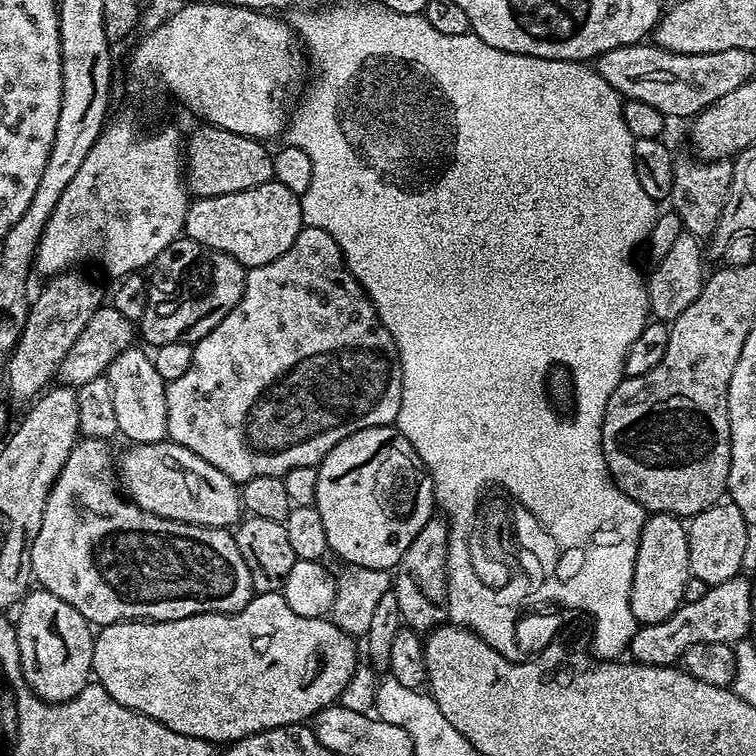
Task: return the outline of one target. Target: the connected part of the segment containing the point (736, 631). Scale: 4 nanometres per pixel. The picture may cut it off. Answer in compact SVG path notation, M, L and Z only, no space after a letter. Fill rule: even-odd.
M741 574L721 584L713 584L702 602L683 603L670 618L657 624L637 627L634 638L628 643L631 659L646 666L667 668L681 659L691 644L722 642L733 645L749 635L752 628L752 584Z

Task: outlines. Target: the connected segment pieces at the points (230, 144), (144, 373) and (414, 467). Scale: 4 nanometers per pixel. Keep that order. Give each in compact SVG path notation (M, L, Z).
M200 126L200 129L186 140L186 176L190 181L191 195L199 198L238 194L242 190L273 183L273 153L270 148L268 152L268 147L267 143L242 134L234 134L230 130Z
M133 346L123 352L114 362L110 362L106 373L110 382L110 390L114 390L114 411L118 417L118 433L125 436L132 444L157 444L165 439L168 434L166 426L166 382L154 370L154 362L151 355L143 347Z
M395 426L363 428L346 438L342 438L342 442L338 442L338 446L334 446L334 450L330 450L324 455L323 460L320 461L316 468L316 473L318 474L318 494L316 495L314 506L318 510L318 514L322 514L322 527L326 530L326 542L329 549L333 553L337 552L345 560L343 562L345 565L358 568L395 569L396 563L402 558L402 554L406 554L410 542L414 542L414 538L418 538L418 530L422 530L422 526L426 526L426 522L433 519L434 497L432 495L432 480L428 477L428 472L424 469L424 463L418 458L414 446L410 446L410 442Z

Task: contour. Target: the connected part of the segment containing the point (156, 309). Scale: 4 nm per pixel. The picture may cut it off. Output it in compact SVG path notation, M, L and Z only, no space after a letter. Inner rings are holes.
M181 238L166 246L150 266L146 314L138 322L143 343L155 346L185 340L196 345L238 306L244 293L245 275L244 265L234 258L193 240Z

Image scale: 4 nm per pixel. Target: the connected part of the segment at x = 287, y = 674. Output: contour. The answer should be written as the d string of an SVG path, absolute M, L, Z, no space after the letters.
M261 592L253 595L251 602L240 612L207 612L177 620L117 620L115 624L103 625L94 636L92 671L95 679L108 691L110 698L114 698L114 702L122 702L122 706L154 718L159 724L178 734L224 746L250 734L258 734L262 730L304 724L311 721L321 708L337 703L344 687L351 682L352 675L356 672L356 644L357 641L332 623L331 619L323 616L302 617L290 610L286 598L280 592Z

